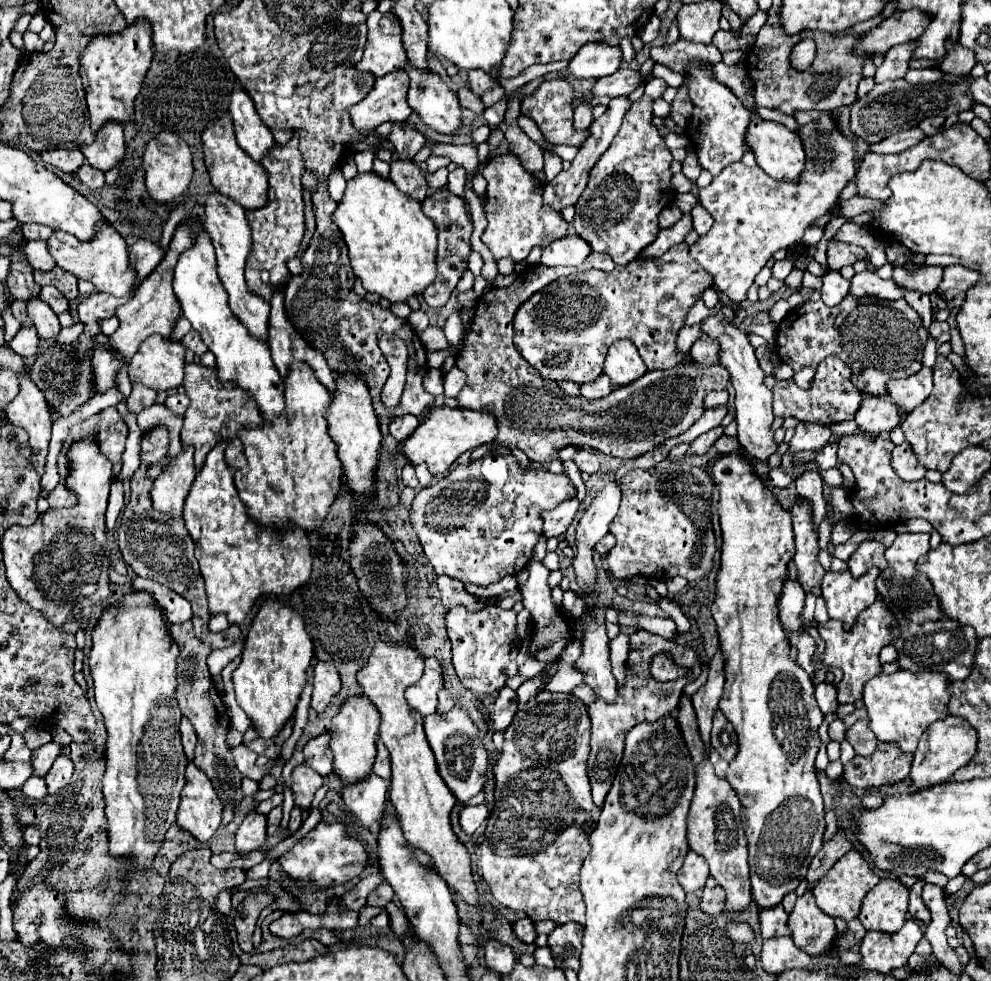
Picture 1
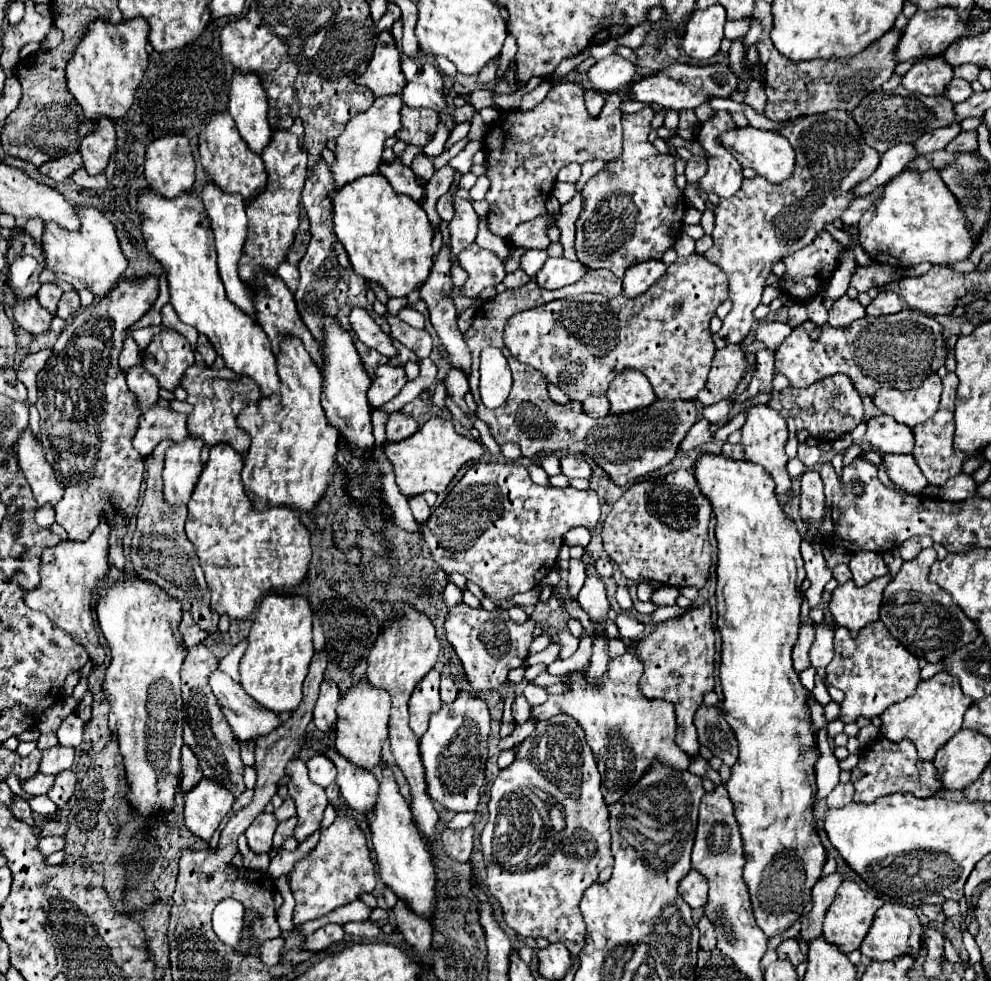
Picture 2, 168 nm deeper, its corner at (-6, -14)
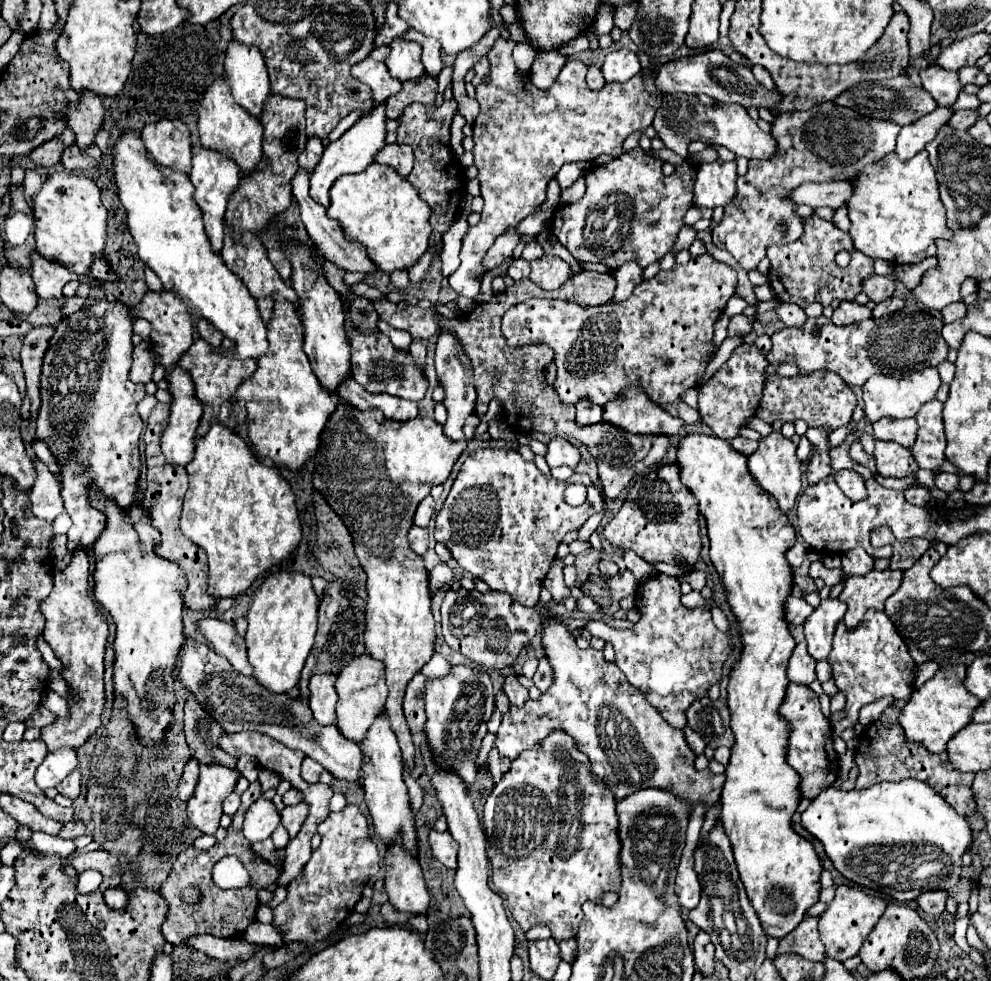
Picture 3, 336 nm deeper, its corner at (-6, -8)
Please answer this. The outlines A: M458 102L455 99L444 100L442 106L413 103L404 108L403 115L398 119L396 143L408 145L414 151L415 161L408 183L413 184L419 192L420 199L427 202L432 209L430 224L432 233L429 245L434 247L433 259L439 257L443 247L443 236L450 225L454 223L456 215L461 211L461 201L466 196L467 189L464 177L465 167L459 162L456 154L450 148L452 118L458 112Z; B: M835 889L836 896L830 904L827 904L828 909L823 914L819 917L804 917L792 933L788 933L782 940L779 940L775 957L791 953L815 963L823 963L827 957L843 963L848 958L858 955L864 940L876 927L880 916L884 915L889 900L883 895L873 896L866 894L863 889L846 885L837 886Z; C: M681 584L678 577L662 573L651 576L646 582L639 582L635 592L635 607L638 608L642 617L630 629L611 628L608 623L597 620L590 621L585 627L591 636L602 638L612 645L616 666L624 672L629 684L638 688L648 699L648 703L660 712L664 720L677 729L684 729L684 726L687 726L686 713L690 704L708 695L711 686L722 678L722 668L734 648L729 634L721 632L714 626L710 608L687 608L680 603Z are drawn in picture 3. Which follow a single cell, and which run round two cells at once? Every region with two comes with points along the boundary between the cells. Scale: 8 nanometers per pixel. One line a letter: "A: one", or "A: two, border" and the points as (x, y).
A: one
B: two, border (819, 917), (817, 932), (825, 947), (825, 954), (827, 956)
C: one

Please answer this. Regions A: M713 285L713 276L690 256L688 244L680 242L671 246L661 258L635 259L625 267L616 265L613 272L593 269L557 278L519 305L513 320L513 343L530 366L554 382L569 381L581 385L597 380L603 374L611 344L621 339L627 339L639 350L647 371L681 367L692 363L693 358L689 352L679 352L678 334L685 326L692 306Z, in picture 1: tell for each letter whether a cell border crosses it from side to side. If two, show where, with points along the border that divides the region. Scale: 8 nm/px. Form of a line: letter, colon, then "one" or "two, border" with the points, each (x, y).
A: one

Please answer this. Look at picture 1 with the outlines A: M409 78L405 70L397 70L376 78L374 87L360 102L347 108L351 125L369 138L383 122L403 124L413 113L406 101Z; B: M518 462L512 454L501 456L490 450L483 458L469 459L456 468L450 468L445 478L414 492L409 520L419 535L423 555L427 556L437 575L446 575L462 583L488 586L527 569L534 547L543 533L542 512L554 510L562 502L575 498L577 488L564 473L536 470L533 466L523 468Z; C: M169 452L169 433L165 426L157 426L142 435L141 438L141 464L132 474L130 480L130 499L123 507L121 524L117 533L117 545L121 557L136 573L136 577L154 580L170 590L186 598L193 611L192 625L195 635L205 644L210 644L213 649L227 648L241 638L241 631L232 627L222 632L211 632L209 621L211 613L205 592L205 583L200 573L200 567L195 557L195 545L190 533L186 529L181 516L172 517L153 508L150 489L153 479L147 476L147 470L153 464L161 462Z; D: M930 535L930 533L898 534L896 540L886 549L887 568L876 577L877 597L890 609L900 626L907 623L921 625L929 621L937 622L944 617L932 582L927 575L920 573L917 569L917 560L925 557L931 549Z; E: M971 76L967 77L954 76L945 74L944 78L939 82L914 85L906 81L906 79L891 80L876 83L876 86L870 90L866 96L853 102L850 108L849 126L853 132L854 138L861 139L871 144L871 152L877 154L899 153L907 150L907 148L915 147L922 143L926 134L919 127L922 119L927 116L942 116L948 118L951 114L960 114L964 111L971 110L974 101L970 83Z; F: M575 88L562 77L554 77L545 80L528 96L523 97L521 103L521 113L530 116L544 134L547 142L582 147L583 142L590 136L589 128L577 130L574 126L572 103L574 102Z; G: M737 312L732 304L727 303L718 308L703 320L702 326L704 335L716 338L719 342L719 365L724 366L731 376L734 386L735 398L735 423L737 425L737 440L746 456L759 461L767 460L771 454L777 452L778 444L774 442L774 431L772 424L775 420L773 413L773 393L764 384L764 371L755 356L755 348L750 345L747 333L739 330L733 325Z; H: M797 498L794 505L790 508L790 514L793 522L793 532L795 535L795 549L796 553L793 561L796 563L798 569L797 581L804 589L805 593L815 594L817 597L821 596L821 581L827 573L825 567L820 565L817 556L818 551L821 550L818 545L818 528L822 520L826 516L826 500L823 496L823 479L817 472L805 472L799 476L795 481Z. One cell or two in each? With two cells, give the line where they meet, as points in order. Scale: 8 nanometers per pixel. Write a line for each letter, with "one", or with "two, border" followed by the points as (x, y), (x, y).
A: one
B: one
C: one
D: one
E: two, border (918, 126), (914, 125), (894, 132), (871, 145)
F: one
G: one
H: two, border (797, 498), (803, 496), (811, 502), (811, 516), (813, 518), (813, 527), (816, 530)

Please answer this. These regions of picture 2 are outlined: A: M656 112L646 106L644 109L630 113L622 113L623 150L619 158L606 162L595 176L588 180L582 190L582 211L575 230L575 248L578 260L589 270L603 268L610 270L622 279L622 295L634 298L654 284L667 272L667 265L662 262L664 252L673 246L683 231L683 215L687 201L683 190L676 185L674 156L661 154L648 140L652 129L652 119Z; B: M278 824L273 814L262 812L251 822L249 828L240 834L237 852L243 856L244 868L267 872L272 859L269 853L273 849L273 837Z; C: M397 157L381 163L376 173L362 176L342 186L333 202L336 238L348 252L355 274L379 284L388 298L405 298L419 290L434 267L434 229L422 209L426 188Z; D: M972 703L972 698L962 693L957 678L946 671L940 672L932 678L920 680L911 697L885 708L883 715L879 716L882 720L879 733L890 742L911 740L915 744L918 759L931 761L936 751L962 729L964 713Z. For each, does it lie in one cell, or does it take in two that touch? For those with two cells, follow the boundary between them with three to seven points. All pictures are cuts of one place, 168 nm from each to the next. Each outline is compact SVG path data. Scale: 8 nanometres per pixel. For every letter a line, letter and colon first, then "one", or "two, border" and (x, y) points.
A: two, border (661, 259), (650, 258), (635, 263), (625, 272), (623, 279)
B: two, border (245, 832), (247, 845), (253, 851), (268, 853)
C: two, border (377, 172), (396, 191), (409, 195), (421, 204)
D: one

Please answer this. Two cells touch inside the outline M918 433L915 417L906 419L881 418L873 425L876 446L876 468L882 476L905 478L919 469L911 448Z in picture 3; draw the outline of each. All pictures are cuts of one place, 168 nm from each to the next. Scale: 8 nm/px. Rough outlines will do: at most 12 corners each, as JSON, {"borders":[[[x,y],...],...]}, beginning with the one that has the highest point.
{"borders":[[[915,417],[881,418],[873,436],[911,449],[917,440]],[[876,439],[882,476],[905,478],[919,469],[909,448]]]}

